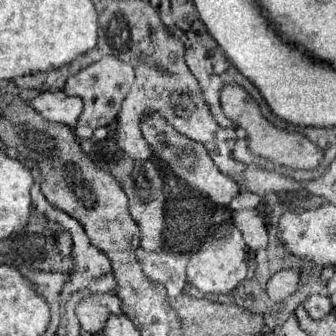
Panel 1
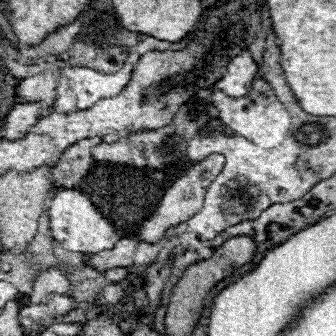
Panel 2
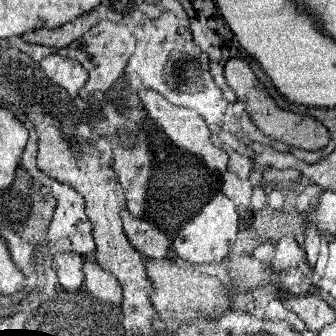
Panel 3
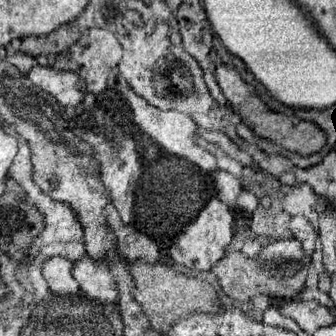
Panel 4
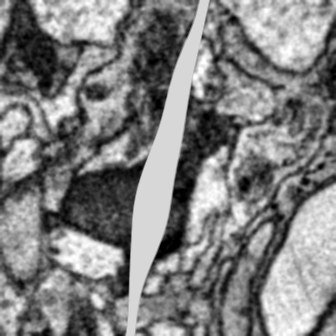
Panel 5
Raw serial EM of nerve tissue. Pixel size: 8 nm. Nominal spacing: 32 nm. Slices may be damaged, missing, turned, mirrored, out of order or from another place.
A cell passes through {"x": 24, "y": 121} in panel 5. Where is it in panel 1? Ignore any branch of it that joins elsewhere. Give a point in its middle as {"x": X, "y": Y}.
{"x": 93, "y": 312}

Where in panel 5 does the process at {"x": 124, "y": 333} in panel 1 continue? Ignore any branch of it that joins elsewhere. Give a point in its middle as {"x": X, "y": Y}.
{"x": 19, "y": 163}

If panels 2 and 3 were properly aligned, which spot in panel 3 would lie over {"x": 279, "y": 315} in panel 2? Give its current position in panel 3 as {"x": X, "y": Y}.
{"x": 303, "y": 35}

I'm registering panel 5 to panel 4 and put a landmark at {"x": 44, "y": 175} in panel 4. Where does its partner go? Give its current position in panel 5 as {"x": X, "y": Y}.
{"x": 97, "y": 81}

